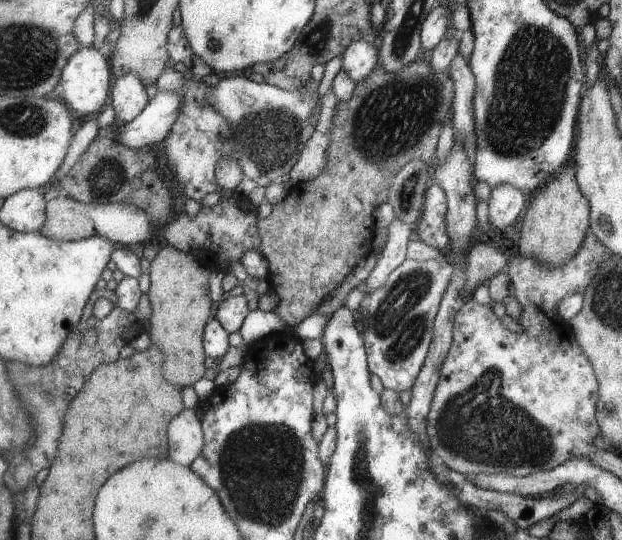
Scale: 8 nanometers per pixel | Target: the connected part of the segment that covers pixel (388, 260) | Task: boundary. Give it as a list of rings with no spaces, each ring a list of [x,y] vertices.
[[[394,219],[388,226],[388,237],[381,250],[374,268],[365,278],[365,292],[372,292],[378,288],[386,275],[405,259],[407,242],[413,237],[413,228]]]

